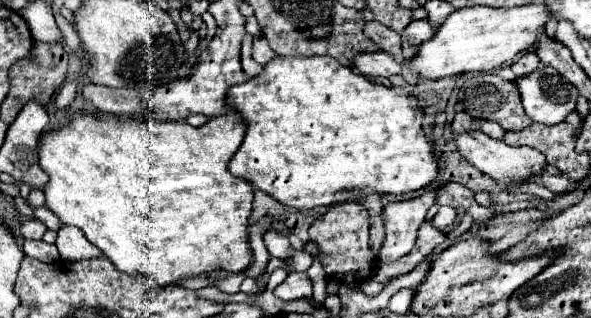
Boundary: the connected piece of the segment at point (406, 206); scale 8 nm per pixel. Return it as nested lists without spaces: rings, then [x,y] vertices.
[[[428,190],[422,196],[404,202],[388,202],[382,208],[386,240],[380,248],[380,264],[394,262],[414,248],[420,224],[426,220],[430,206],[436,202],[438,190]]]

